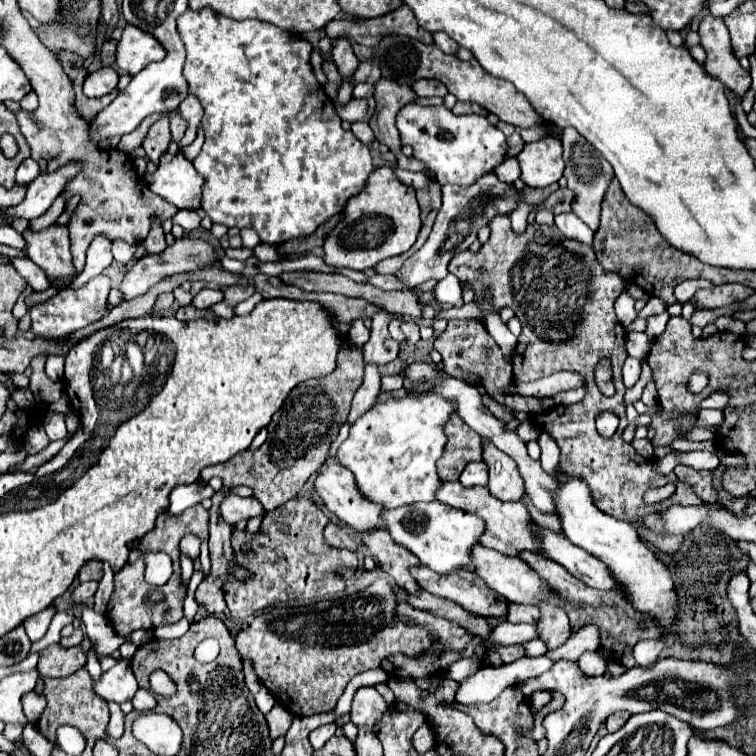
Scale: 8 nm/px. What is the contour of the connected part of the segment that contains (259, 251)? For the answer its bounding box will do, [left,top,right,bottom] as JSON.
[252,243,282,261]

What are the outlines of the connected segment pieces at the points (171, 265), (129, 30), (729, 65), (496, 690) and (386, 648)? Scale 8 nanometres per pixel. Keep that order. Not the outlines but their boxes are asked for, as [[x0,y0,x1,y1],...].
[[118,237,220,301],[116,25,164,75],[698,15,752,97],[456,655,552,705],[236,579,434,715]]

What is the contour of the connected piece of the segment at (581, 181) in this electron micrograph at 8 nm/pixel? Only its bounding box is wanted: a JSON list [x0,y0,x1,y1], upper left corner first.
[562,127,614,231]

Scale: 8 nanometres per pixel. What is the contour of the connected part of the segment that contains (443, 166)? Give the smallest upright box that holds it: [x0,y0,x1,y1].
[396,103,506,185]

